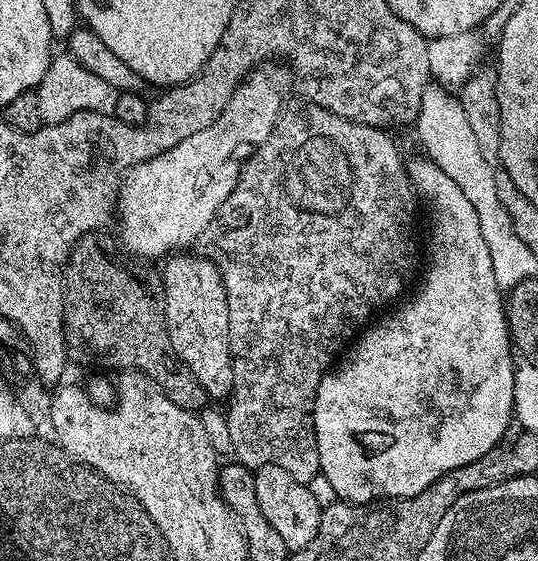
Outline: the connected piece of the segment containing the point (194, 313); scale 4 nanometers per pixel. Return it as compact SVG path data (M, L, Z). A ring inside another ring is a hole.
M175 252L165 259L166 267L160 277L162 307L168 328L168 340L172 340L172 348L176 356L200 380L200 388L204 388L207 399L229 399L234 393L234 361L230 351L230 325L228 324L228 300L222 273L218 267L205 256L190 254L194 252Z

